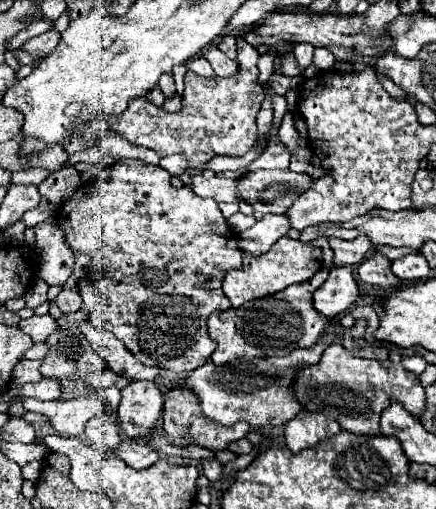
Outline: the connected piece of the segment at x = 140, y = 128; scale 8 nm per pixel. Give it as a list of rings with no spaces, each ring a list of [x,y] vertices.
[[[238,37],[236,45],[236,63],[240,65],[240,73],[236,77],[210,79],[188,71],[184,79],[186,87],[182,93],[182,109],[178,113],[168,113],[164,107],[156,107],[146,97],[136,97],[136,101],[132,101],[132,105],[128,105],[128,109],[120,113],[120,117],[88,117],[88,121],[84,121],[82,125],[86,127],[94,121],[106,121],[106,125],[114,133],[122,135],[132,145],[152,149],[160,157],[182,153],[196,167],[202,167],[216,155],[244,157],[258,139],[256,117],[266,91],[258,83],[256,47],[248,45],[242,37]]]

